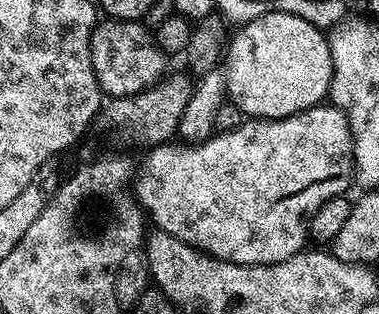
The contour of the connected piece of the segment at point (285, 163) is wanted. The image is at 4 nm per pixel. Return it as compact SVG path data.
M322 102L317 105L316 108L308 108L302 112L297 112L294 116L284 116L282 120L259 120L256 118L246 119L244 124L240 124L235 130L230 132L217 132L216 134L209 137L208 140L202 140L200 142L168 142L166 144L160 144L157 147L150 147L149 153L142 166L136 169L131 184L131 190L135 197L138 199L146 217L152 222L152 225L162 232L171 234L175 238L179 238L183 242L187 242L192 248L199 248L202 252L218 259L224 260L231 264L278 264L283 262L287 258L296 256L298 252L302 251L306 247L307 241L309 240L309 220L315 214L315 210L319 210L319 206L323 206L323 202L327 202L327 198L335 198L342 194L348 193L350 190L349 183L352 185L355 180L355 165L353 163L353 135L351 134L351 126L349 125L349 119L338 108L330 106L328 103Z

